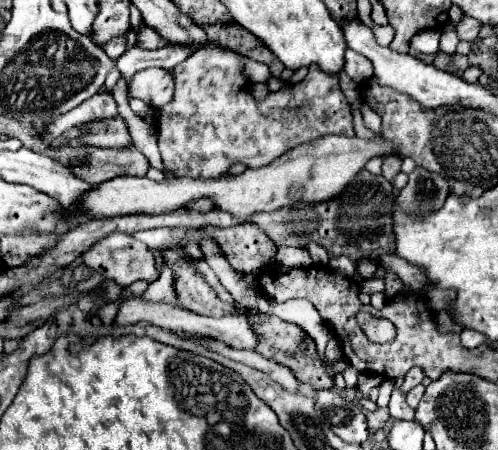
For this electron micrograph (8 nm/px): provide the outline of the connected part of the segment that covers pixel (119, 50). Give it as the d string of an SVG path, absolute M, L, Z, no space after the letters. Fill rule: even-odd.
M112 38L112 40L108 40L108 42L102 46L102 50L104 50L112 60L118 60L118 58L126 52L126 40L124 40L124 38Z

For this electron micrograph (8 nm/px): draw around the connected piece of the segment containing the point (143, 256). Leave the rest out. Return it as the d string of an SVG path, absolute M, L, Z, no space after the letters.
M114 232L112 236L108 236L108 240L100 240L100 244L96 244L94 248L90 248L84 254L84 264L92 270L96 270L104 280L112 280L118 286L126 288L136 280L144 280L144 282L154 282L158 280L160 272L156 268L156 258L154 252L148 250L146 244L138 242L136 238L128 236L128 234L118 234Z

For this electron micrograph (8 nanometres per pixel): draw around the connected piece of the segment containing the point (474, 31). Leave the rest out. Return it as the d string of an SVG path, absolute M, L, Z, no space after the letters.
M464 16L462 22L456 26L456 32L458 32L458 38L460 38L460 40L472 42L472 40L476 40L480 28L482 28L482 26L476 24L476 20L472 20L470 16Z

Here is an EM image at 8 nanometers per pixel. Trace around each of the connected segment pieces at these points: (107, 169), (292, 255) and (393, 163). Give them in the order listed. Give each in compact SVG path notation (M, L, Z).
M92 148L88 156L88 168L72 166L72 172L80 172L84 180L88 180L92 186L98 186L116 176L146 176L148 168L148 158L136 148L126 148L124 152Z
M278 248L276 252L276 262L282 266L292 266L292 268L308 268L312 266L312 258L308 250L298 250L298 248Z
M384 158L382 176L384 176L386 180L392 180L392 178L400 172L400 164L402 164L402 158Z

